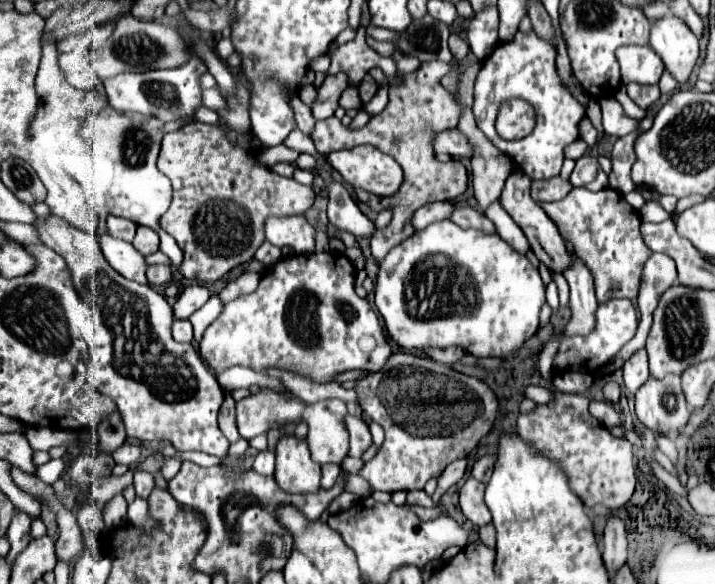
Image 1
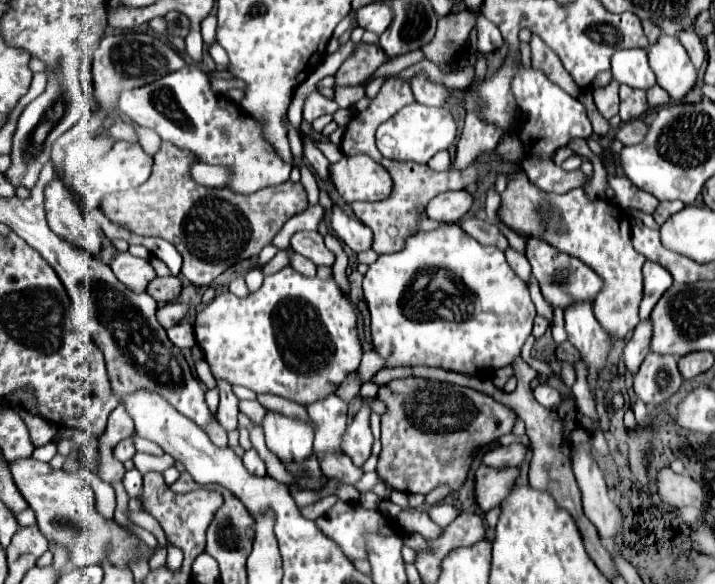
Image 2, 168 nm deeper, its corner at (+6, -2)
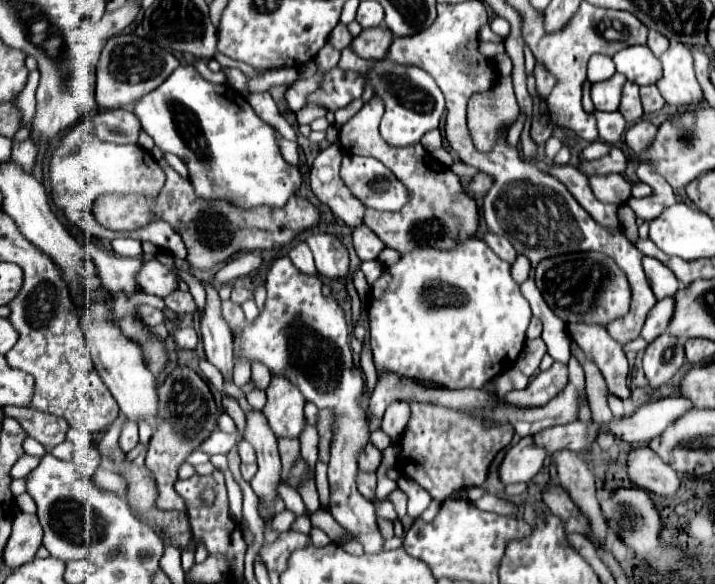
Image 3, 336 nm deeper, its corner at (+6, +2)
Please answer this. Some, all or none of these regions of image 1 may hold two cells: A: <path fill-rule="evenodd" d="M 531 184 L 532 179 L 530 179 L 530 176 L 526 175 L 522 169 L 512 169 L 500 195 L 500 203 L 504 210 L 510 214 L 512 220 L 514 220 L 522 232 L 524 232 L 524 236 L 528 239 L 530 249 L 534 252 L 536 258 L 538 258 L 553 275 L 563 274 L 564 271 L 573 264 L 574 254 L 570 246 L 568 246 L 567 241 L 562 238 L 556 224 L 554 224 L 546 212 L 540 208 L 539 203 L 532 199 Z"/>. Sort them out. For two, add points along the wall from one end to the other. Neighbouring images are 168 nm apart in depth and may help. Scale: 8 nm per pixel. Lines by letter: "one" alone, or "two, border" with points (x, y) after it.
A: one

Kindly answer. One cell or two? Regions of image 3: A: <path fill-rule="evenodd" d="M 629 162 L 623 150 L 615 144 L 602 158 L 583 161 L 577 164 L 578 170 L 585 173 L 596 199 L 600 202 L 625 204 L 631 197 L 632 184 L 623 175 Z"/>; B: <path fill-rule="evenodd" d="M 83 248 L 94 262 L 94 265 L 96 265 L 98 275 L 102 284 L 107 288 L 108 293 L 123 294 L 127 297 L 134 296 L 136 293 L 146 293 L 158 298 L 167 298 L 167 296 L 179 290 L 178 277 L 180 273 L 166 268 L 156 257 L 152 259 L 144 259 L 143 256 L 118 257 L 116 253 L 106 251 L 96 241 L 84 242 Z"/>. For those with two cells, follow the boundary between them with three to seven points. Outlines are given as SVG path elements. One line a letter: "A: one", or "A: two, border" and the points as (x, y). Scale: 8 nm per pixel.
A: two, border (622, 174), (610, 172), (588, 173), (586, 175)
B: two, border (144, 259), (136, 275), (136, 281), (143, 292)

